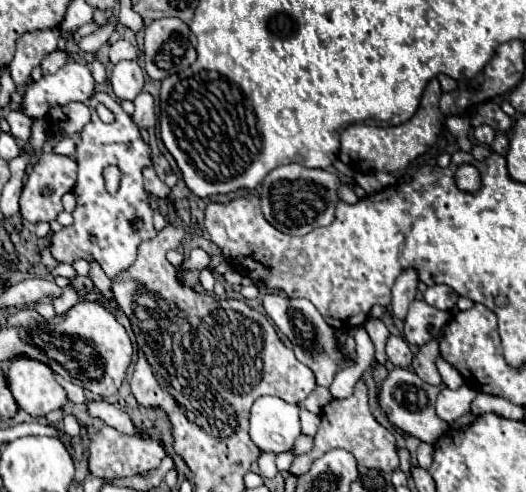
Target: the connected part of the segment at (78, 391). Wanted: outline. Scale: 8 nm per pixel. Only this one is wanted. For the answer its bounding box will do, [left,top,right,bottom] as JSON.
[61,379,87,403]

